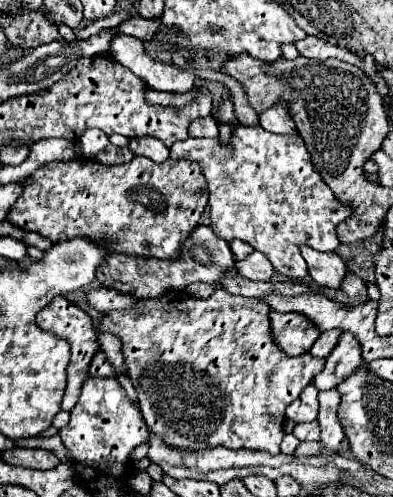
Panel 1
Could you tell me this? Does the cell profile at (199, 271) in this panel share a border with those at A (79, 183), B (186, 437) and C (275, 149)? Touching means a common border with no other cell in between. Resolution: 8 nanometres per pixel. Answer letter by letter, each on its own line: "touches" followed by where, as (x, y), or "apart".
A: touches (158, 257)
B: touches (201, 298)
C: touches (216, 235)

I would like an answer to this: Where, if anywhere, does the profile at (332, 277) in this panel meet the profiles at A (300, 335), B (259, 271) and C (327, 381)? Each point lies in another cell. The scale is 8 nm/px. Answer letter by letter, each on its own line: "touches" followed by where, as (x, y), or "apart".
A: apart
B: apart
C: apart

